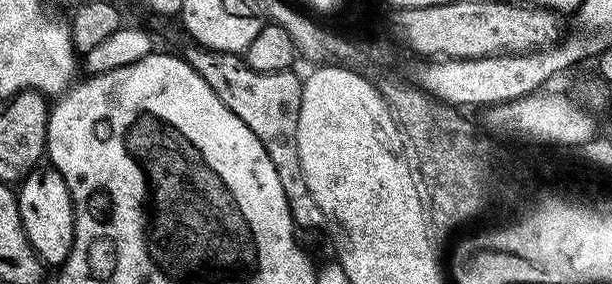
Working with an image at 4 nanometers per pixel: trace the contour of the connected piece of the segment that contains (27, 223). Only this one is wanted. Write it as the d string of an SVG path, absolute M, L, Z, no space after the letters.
M39 167L23 177L16 189L18 210L28 243L42 260L43 266L61 267L68 259L74 242L74 204L68 183L52 167Z

